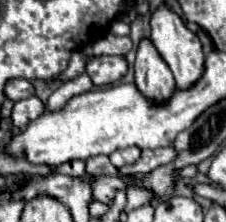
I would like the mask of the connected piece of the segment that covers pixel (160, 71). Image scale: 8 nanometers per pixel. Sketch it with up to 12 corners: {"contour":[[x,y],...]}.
{"contour":[[141,40],[135,86],[167,102],[175,80],[151,40]]}

